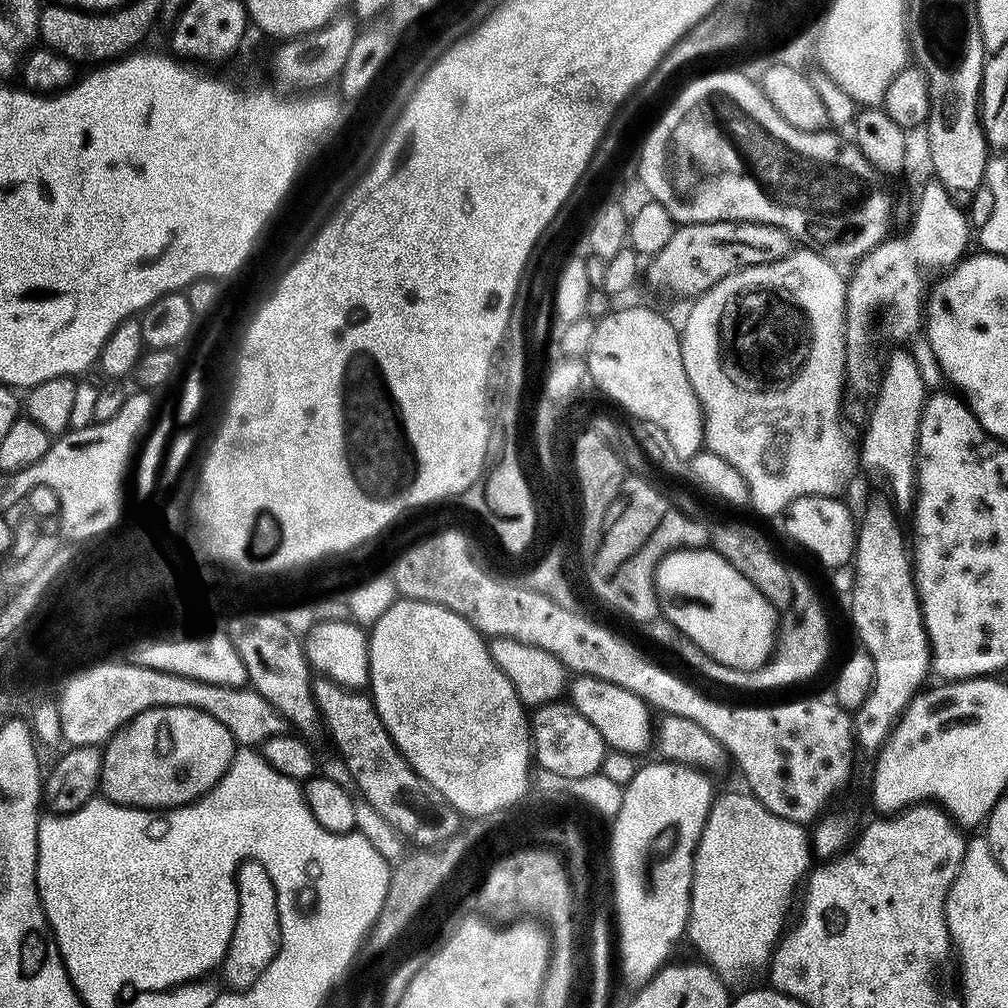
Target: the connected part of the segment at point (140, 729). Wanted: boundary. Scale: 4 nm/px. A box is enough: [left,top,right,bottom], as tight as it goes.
[99,706,238,810]

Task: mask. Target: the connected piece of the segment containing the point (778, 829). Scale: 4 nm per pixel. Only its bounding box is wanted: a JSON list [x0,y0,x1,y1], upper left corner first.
[687,791,814,982]

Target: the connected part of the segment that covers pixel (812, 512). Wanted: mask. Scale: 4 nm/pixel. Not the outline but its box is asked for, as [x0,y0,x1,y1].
[782,496,858,570]

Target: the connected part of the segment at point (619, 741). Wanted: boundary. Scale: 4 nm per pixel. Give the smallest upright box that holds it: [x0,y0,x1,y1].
[570,675,654,757]

